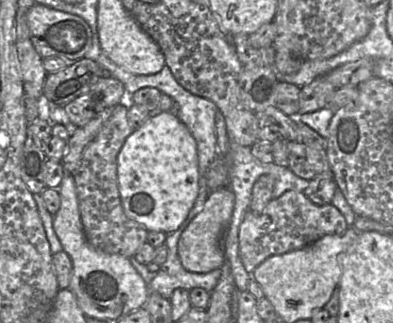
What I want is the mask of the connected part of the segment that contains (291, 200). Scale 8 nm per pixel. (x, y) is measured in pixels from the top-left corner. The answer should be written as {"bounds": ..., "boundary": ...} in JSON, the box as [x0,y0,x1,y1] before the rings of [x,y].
{"bounds":[239,190,348,276],"boundary":[[[288,190],[272,199],[261,213],[254,213],[250,209],[247,211],[239,230],[240,258],[245,270],[252,276],[257,266],[268,257],[301,249],[326,235],[341,235],[348,227],[343,214],[331,203],[316,205],[303,192]]]}

